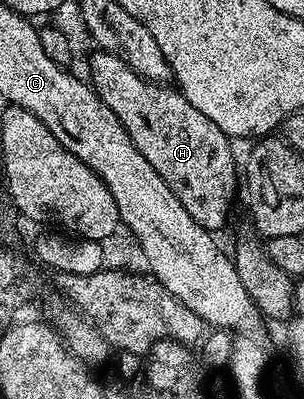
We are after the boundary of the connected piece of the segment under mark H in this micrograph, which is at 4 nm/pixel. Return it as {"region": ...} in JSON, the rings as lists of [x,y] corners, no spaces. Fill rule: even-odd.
{"region":[[[95,52],[89,82],[100,100],[113,108],[125,132],[129,132],[129,140],[137,144],[137,152],[157,168],[157,176],[161,176],[161,180],[173,188],[173,196],[185,204],[185,212],[206,230],[219,232],[231,214],[235,185],[241,182],[240,171],[239,174],[235,171],[232,139],[221,132],[209,116],[197,112],[178,89],[162,82],[151,82],[133,72],[116,54]]]}

